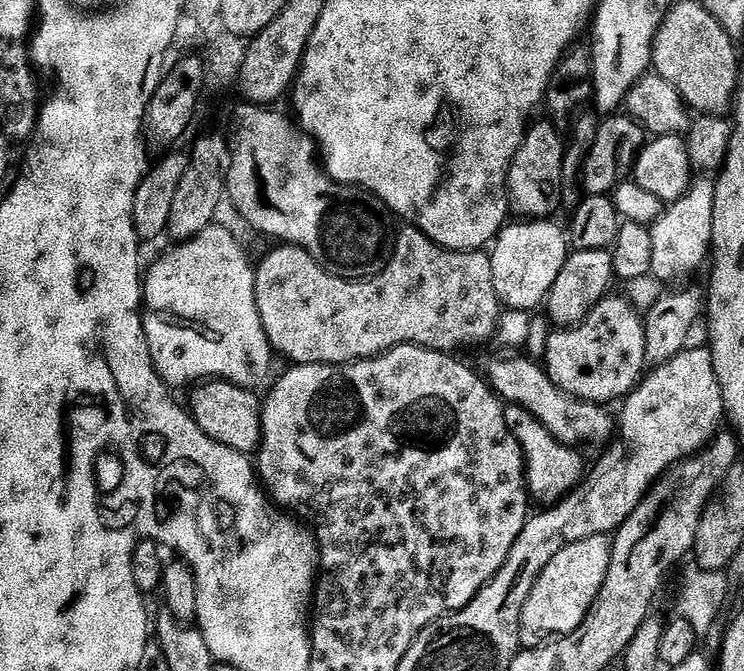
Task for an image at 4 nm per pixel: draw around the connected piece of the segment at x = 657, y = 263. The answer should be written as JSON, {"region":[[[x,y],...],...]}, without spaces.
{"region":[[[697,179],[688,189],[687,195],[651,225],[654,263],[652,276],[657,281],[684,278],[707,265],[713,251],[717,215],[716,184]]]}

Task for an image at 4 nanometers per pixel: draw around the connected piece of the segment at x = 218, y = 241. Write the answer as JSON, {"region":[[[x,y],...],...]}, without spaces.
{"region":[[[220,222],[209,224],[206,230],[179,247],[177,252],[162,257],[149,272],[147,269],[143,281],[146,301],[144,329],[158,374],[172,386],[227,382],[239,388],[259,389],[259,384],[272,372],[274,353],[260,317],[256,301],[256,268],[248,261],[247,250]]]}

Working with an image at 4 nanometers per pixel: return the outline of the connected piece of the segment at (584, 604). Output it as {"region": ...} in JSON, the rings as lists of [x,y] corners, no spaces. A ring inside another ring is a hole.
{"region":[[[587,536],[582,542],[566,546],[546,566],[526,606],[520,635],[528,646],[540,646],[557,638],[573,636],[596,605],[612,570],[614,544],[608,536]]]}

